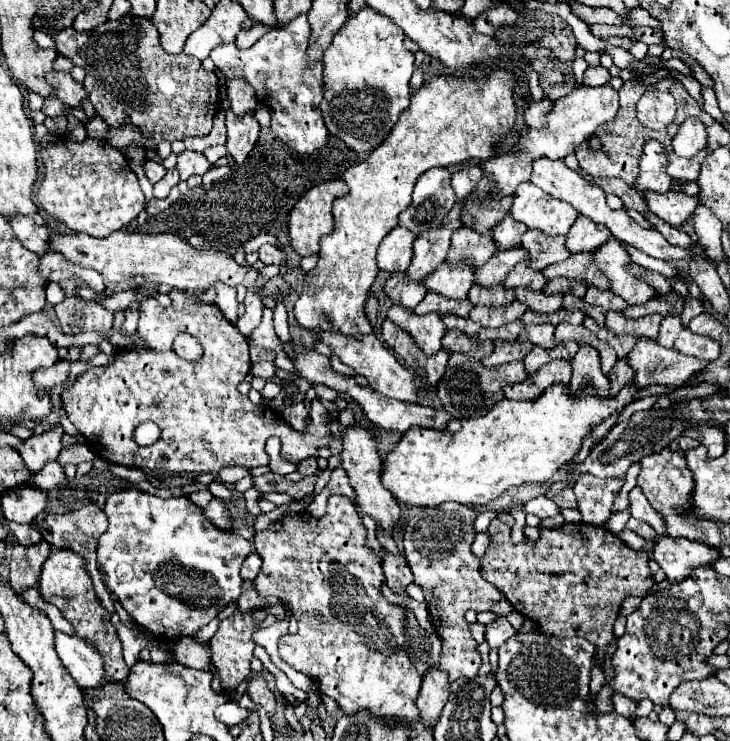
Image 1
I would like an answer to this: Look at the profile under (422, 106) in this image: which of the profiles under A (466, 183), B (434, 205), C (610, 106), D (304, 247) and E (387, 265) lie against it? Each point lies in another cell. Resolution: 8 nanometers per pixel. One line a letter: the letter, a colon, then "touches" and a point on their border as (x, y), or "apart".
A: touches (468, 162)
B: touches (414, 185)
C: touches (486, 158)
D: touches (333, 214)
E: touches (378, 247)

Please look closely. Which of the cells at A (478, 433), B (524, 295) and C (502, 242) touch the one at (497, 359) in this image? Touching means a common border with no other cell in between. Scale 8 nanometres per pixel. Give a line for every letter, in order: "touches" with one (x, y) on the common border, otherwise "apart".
A: apart
B: apart
C: apart

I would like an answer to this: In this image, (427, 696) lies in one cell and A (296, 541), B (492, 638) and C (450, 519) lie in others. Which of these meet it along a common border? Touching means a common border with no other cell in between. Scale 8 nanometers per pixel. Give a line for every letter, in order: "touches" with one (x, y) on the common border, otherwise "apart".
A: touches (416, 699)
B: apart
C: touches (446, 672)

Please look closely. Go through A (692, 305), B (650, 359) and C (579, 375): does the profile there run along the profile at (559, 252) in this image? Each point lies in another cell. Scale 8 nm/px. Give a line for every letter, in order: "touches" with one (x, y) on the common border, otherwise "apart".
A: apart
B: apart
C: apart

